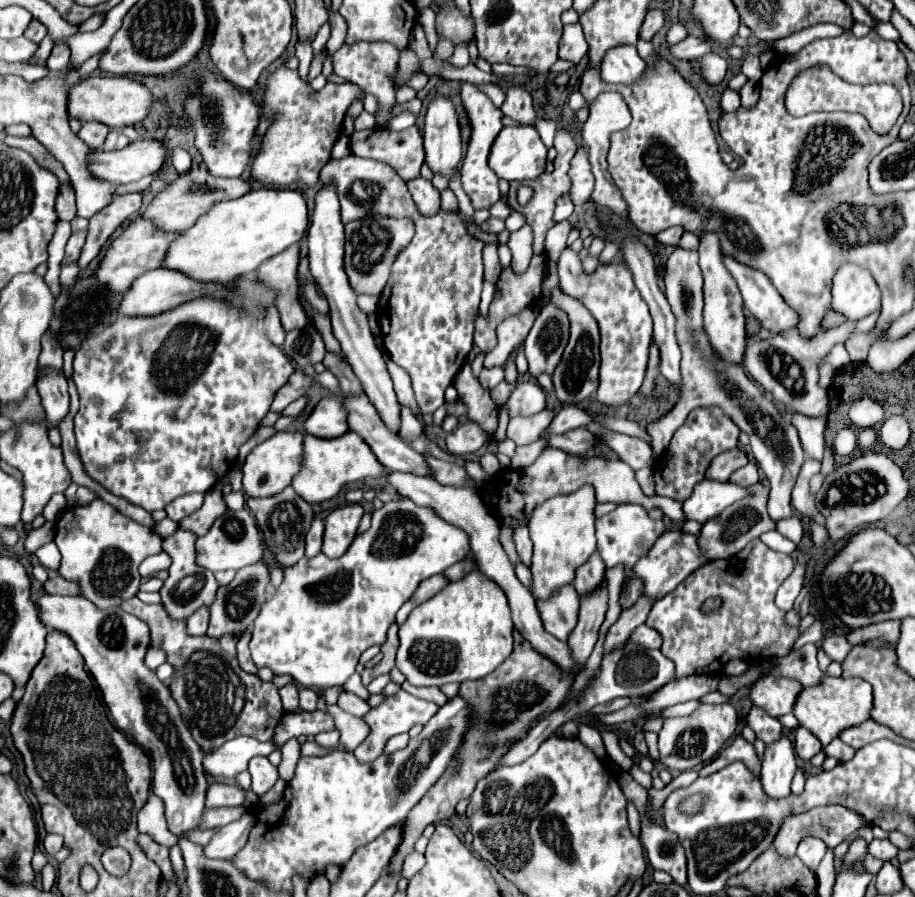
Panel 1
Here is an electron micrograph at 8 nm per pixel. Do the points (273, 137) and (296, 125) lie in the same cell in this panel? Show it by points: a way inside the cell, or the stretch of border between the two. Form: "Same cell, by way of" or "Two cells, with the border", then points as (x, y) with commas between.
Same cell, by way of (285, 133)

